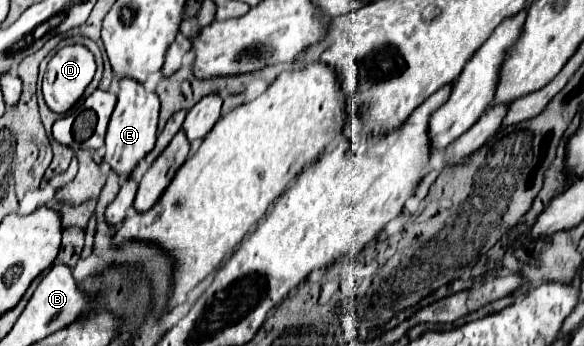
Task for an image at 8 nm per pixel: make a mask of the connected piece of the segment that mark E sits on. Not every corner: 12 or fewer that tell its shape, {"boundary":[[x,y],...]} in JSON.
{"boundary":[[120,81],[104,161],[128,179],[154,149],[160,101]]}

